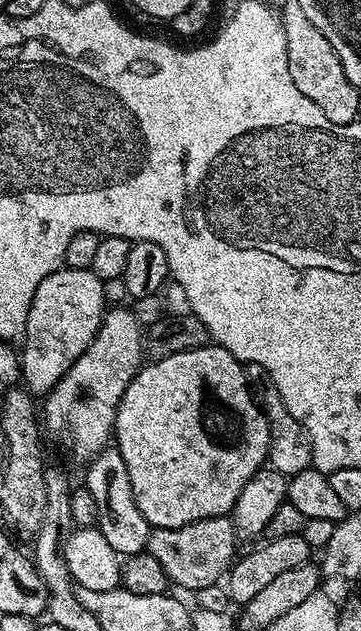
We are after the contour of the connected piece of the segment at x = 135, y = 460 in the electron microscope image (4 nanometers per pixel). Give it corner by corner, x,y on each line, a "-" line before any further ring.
207,344
200,348
192,348
188,352
176,352
172,356
147,361
128,384
118,405
112,438
120,456
124,456
124,465
128,468
128,480
132,480
132,496
136,496
136,508
144,512
144,520
148,520
150,527
180,528
196,520
229,515
234,509
240,492
244,492
244,484
248,484
248,480
252,480
252,476
256,476
256,472
267,465
270,456
268,420
252,393
252,386
250,390
249,384
246,383
246,378
248,379
247,367
238,362
236,356
232,356
232,352
228,352
217,344

